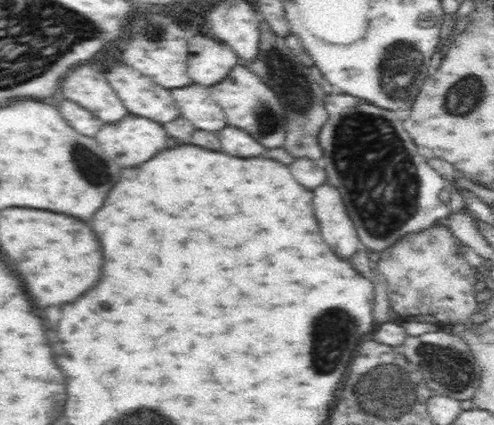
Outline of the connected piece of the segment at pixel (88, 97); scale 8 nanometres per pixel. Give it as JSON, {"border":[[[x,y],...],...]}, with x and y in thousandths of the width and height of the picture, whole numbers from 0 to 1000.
{"border":[[[182,153],[150,158],[130,200],[126,219],[134,233],[184,261],[213,292],[239,289],[263,268],[211,172],[198,172]]]}

